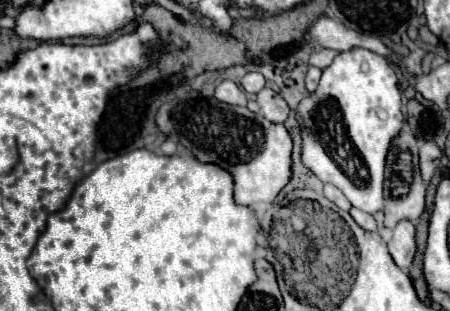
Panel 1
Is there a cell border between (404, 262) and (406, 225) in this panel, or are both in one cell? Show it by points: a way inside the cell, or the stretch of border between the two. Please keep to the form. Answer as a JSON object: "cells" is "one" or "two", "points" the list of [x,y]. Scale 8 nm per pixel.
{"cells":"one","points":[[401,243]]}

